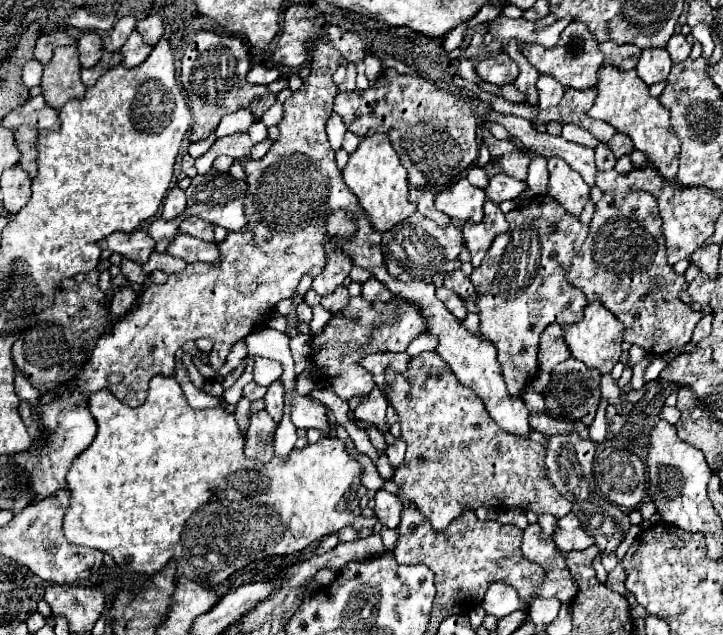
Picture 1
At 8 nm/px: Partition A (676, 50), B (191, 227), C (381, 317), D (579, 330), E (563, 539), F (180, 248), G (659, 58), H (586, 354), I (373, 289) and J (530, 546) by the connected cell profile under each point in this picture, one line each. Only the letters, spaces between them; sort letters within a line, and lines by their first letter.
A
B
C
D H
E
F
G
I
J

